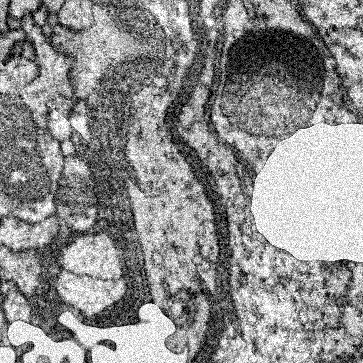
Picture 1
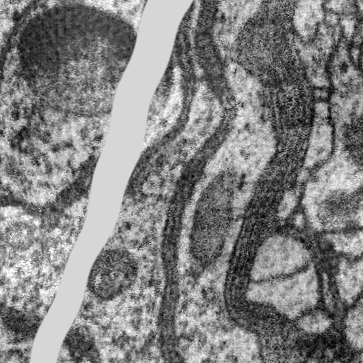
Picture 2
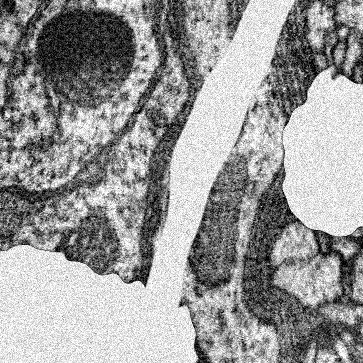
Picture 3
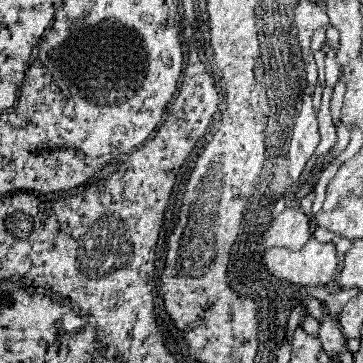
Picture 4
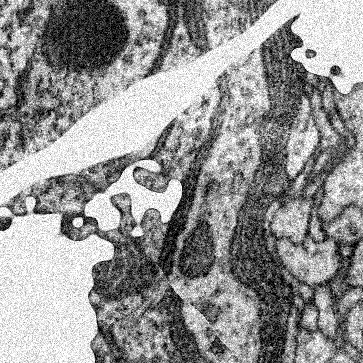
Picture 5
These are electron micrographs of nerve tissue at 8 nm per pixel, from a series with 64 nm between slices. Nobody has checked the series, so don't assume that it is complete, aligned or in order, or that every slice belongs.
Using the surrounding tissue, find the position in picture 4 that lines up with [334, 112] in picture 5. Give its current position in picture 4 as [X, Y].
[336, 114]

